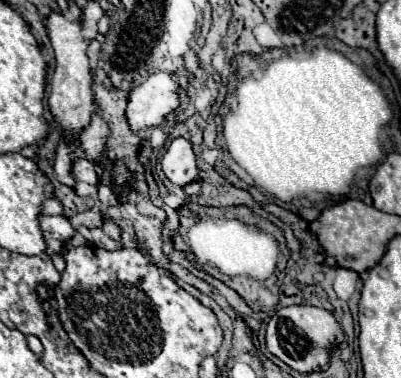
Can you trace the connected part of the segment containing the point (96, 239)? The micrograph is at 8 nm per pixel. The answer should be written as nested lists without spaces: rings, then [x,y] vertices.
[[[94,228],[90,230],[91,237],[90,243],[95,244],[95,246],[101,246],[101,248],[109,248],[109,250],[115,250],[115,248],[119,248],[119,244],[115,244],[115,242],[111,242],[101,228]]]

